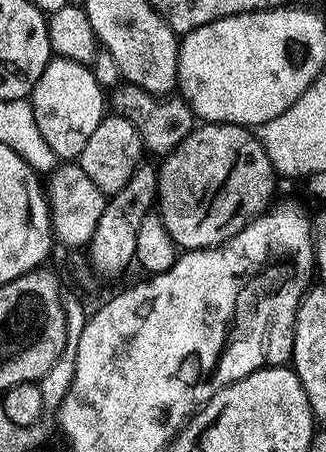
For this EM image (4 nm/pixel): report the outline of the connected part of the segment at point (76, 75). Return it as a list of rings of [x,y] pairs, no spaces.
[[[69,59],[48,60],[42,77],[32,86],[30,102],[34,121],[38,121],[38,133],[42,133],[46,145],[50,145],[60,161],[79,160],[86,141],[90,141],[94,129],[106,118],[106,91],[95,79],[93,68]]]

